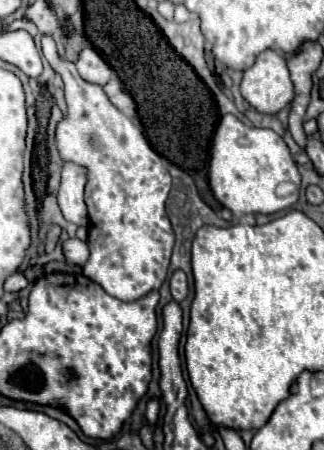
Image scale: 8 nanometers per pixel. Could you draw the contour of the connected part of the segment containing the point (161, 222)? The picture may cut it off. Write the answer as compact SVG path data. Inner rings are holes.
M43 36L41 40L43 54L51 62L53 70L61 74L65 84L65 100L67 100L67 114L57 124L55 130L55 144L63 162L79 164L87 170L87 184L85 184L85 204L89 210L89 260L83 264L83 274L95 280L107 294L119 298L123 302L139 300L141 296L149 294L151 290L159 290L167 278L167 268L171 260L171 250L175 244L175 234L171 228L171 220L167 218L165 202L171 192L171 174L161 162L161 156L149 146L141 128L133 124L123 112L119 112L101 86L85 82L75 64L61 58L57 54L55 42L51 36Z

